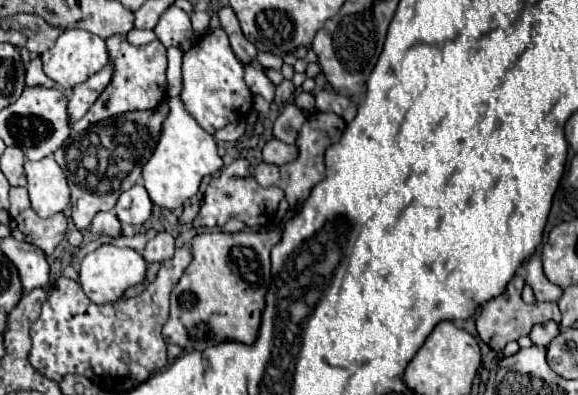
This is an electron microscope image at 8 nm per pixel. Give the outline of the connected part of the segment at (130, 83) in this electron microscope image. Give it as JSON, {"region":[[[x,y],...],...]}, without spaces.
{"region":[[[114,34],[106,40],[106,46],[116,66],[112,82],[100,94],[100,98],[92,104],[92,108],[78,122],[74,122],[72,128],[76,132],[88,128],[90,124],[96,124],[100,120],[106,120],[110,116],[116,116],[128,110],[156,108],[166,98],[166,48],[162,46],[162,42],[154,40],[146,46],[132,46],[130,42],[126,42],[122,34]]]}

